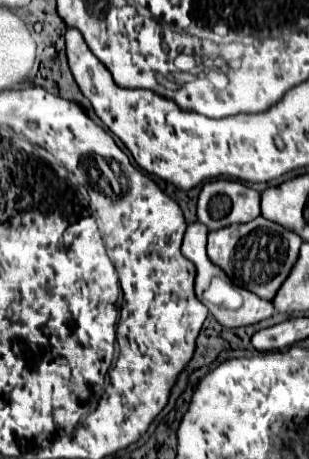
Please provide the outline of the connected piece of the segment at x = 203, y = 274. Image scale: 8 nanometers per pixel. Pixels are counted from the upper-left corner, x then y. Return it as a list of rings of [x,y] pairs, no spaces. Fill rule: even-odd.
[[[201,222],[189,224],[183,238],[181,252],[197,266],[197,280],[209,280],[209,268],[213,266],[207,260],[205,244],[207,244],[207,228]]]

